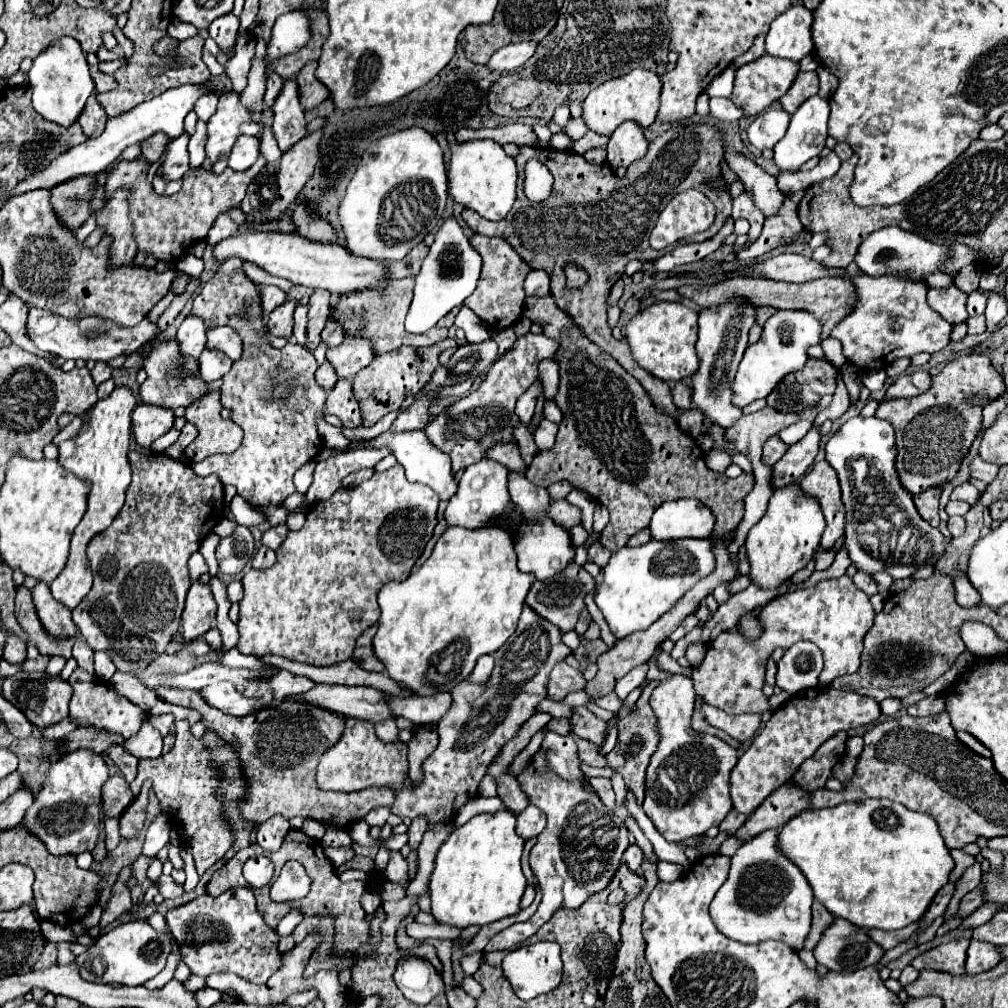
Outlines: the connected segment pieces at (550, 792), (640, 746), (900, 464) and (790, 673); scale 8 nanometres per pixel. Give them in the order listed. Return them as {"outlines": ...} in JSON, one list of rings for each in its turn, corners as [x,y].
{"outlines":[[[[536,755],[526,771],[518,775],[518,781],[528,793],[530,801],[548,817],[546,829],[538,835],[538,843],[530,851],[530,867],[540,881],[542,901],[538,911],[528,921],[510,925],[502,933],[494,935],[488,941],[486,951],[508,949],[522,943],[534,935],[560,907],[580,907],[586,897],[598,893],[610,883],[626,847],[630,845],[624,821],[616,817],[614,811],[610,811],[596,793],[586,791],[580,783],[568,783],[556,773],[548,771],[544,765],[544,755]]],[[[650,681],[650,683],[644,687],[640,699],[636,701],[634,711],[628,713],[626,717],[622,717],[622,719],[618,721],[618,743],[616,743],[616,747],[606,755],[608,767],[614,767],[614,769],[624,777],[628,789],[636,795],[638,805],[642,805],[642,801],[644,801],[644,775],[646,775],[648,761],[650,761],[650,757],[654,755],[656,745],[658,745],[658,737],[656,737],[656,715],[652,713],[652,707],[648,705],[648,699],[650,699],[652,691],[656,689],[656,683],[658,683],[658,681]]],[[[974,353],[974,355],[956,357],[954,361],[946,363],[944,369],[932,377],[932,387],[926,393],[922,393],[918,397],[910,397],[910,399],[880,401],[876,417],[890,421],[896,429],[896,447],[898,447],[896,469],[900,469],[900,481],[904,481],[906,489],[916,493],[914,489],[926,491],[930,487],[950,483],[958,475],[960,465],[962,465],[964,457],[968,455],[972,441],[976,439],[976,435],[982,429],[982,405],[972,405],[970,397],[980,395],[984,401],[988,401],[988,399],[996,399],[1004,391],[1006,391],[1006,387],[1004,387],[1002,375],[994,369],[990,359],[986,355]]],[[[808,641],[792,645],[778,661],[776,685],[788,693],[798,693],[818,685],[824,661],[822,651]]]]}

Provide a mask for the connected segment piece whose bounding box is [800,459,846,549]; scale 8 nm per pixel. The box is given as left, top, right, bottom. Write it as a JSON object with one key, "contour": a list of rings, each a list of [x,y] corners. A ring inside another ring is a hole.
{"contour":[[[818,461],[812,465],[812,469],[800,479],[800,487],[806,493],[812,493],[818,497],[822,513],[826,517],[826,529],[820,541],[822,549],[830,549],[838,537],[844,533],[844,505],[840,499],[840,483],[836,477],[836,471],[830,467],[830,463]]]}

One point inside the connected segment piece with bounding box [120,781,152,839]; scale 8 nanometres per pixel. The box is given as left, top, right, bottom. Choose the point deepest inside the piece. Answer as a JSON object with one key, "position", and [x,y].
{"position":[132,821]}

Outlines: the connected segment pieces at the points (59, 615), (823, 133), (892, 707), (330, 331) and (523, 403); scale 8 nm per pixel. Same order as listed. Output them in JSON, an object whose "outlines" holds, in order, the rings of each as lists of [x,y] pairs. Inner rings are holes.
{"outlines":[[[[44,581],[36,583],[36,587],[32,589],[32,597],[34,597],[38,617],[40,617],[42,625],[44,625],[44,629],[48,629],[48,633],[52,633],[56,637],[74,635],[74,623],[72,623],[70,609],[60,605],[52,597],[50,587]]],[[[814,95],[810,97],[808,101],[804,101],[796,113],[792,113],[790,117],[790,127],[786,131],[786,135],[778,141],[778,145],[774,147],[774,163],[778,165],[780,171],[800,171],[800,167],[820,155],[820,151],[824,149],[824,143],[826,143],[826,137],[828,137],[828,101]]],[[[885,699],[880,703],[881,712],[883,715],[894,715],[902,709],[902,701],[900,699]]],[[[328,319],[324,331],[322,331],[322,341],[328,343],[328,347],[336,347],[340,345],[340,341],[344,339],[344,329],[340,329],[342,325],[334,319]]],[[[536,379],[536,381],[526,389],[526,393],[520,395],[520,399],[518,399],[518,403],[516,403],[516,415],[520,417],[520,421],[522,421],[524,425],[528,425],[528,421],[532,419],[536,401],[538,401],[538,397],[540,397],[542,393],[544,393],[542,381]]]]}

